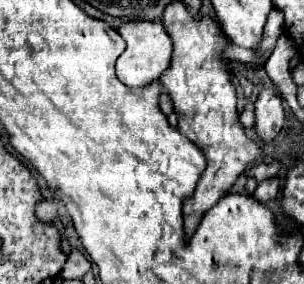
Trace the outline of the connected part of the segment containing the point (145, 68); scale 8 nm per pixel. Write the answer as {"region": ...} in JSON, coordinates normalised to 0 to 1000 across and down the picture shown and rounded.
{"region":[[[418,77],[391,99],[391,120],[418,148],[411,183],[385,211],[385,268],[418,303],[490,303],[530,275],[563,232],[569,148],[530,77]]]}

